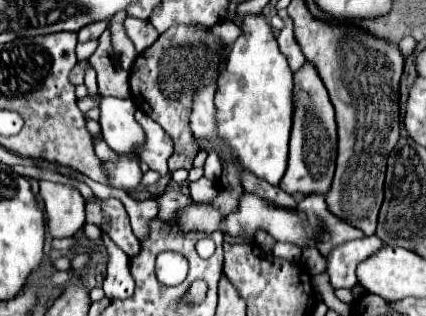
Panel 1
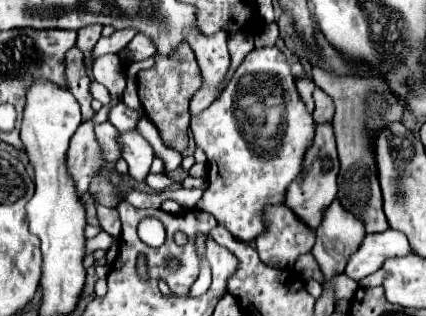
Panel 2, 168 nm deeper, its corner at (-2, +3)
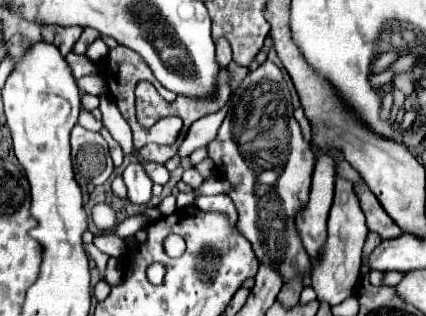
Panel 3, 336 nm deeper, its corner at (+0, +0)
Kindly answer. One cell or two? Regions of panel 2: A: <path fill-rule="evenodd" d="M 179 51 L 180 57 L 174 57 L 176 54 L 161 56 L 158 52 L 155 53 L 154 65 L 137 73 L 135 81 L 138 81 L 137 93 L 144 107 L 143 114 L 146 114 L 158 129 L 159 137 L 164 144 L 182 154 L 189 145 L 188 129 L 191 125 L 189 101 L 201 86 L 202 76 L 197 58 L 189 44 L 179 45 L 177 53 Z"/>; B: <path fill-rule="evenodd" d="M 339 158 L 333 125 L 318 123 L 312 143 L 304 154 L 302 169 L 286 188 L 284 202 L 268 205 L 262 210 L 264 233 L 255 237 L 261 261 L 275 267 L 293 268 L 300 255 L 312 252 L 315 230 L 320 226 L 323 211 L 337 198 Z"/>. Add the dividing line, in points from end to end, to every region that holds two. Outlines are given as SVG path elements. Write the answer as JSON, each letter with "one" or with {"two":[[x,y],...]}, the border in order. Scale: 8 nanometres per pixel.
{"A":"one","B":{"two":[[285,201],[299,217],[314,230]]}}

